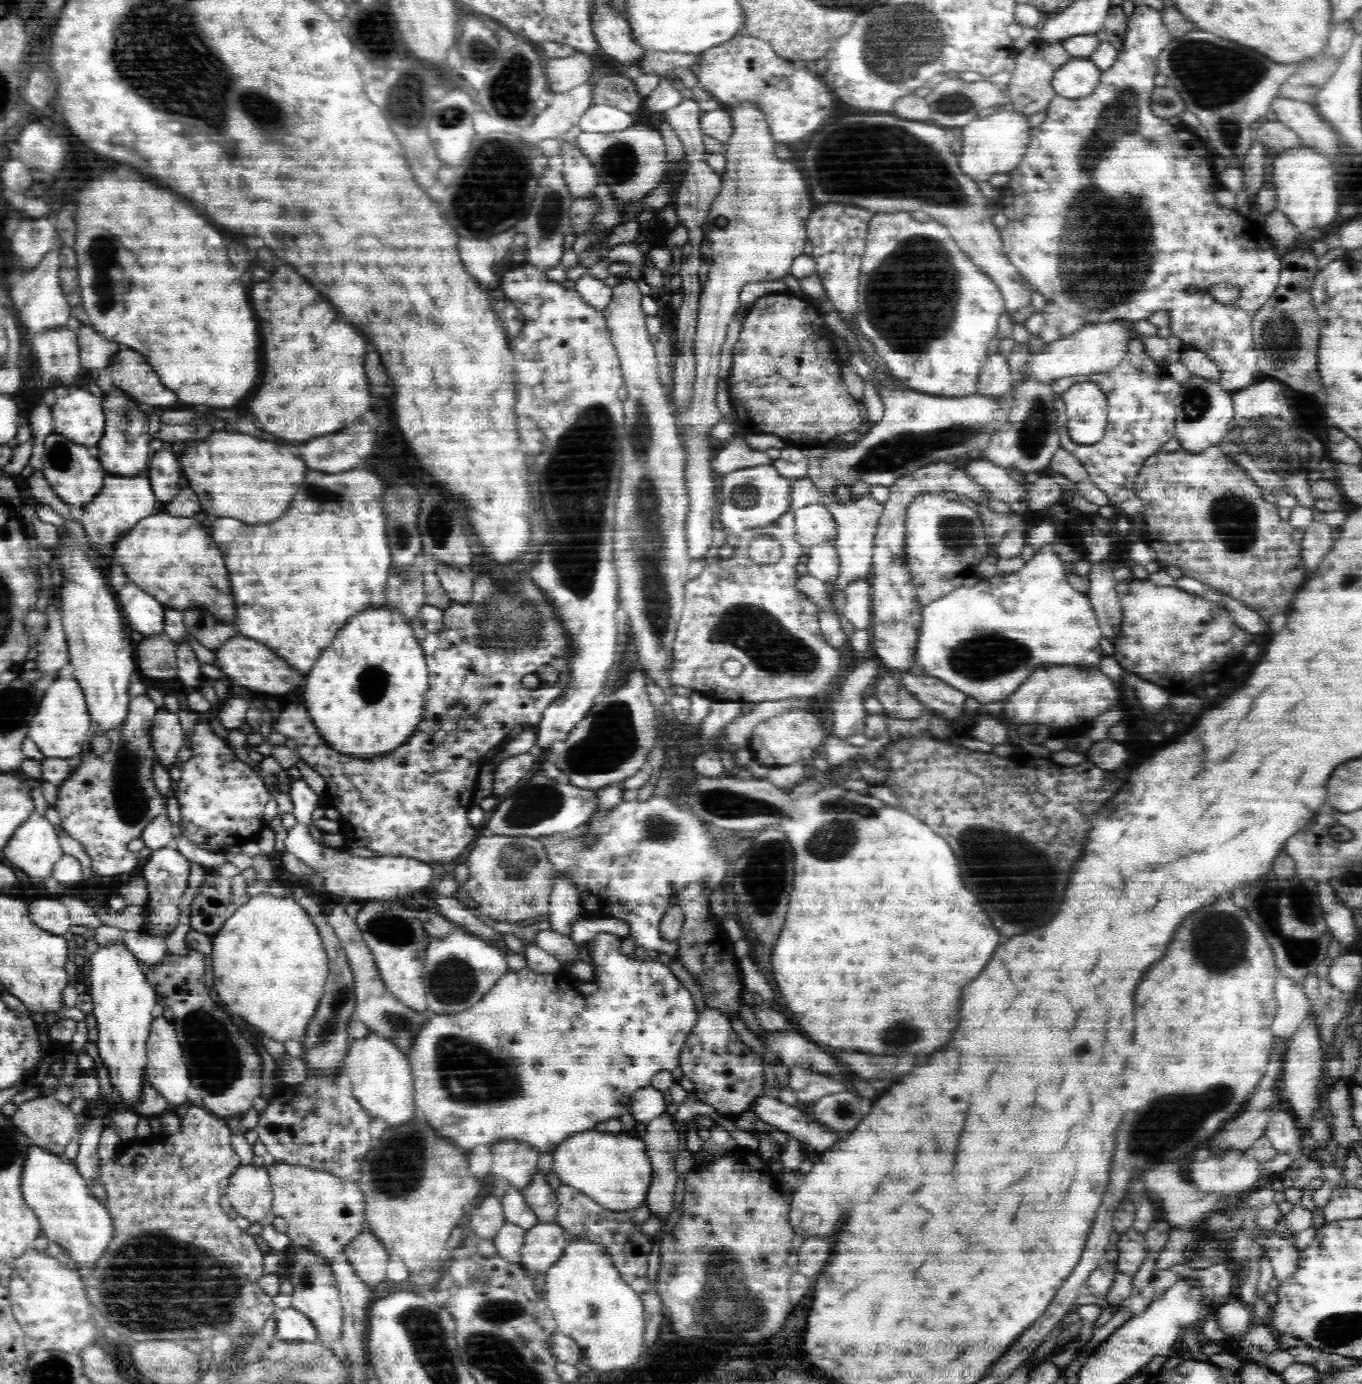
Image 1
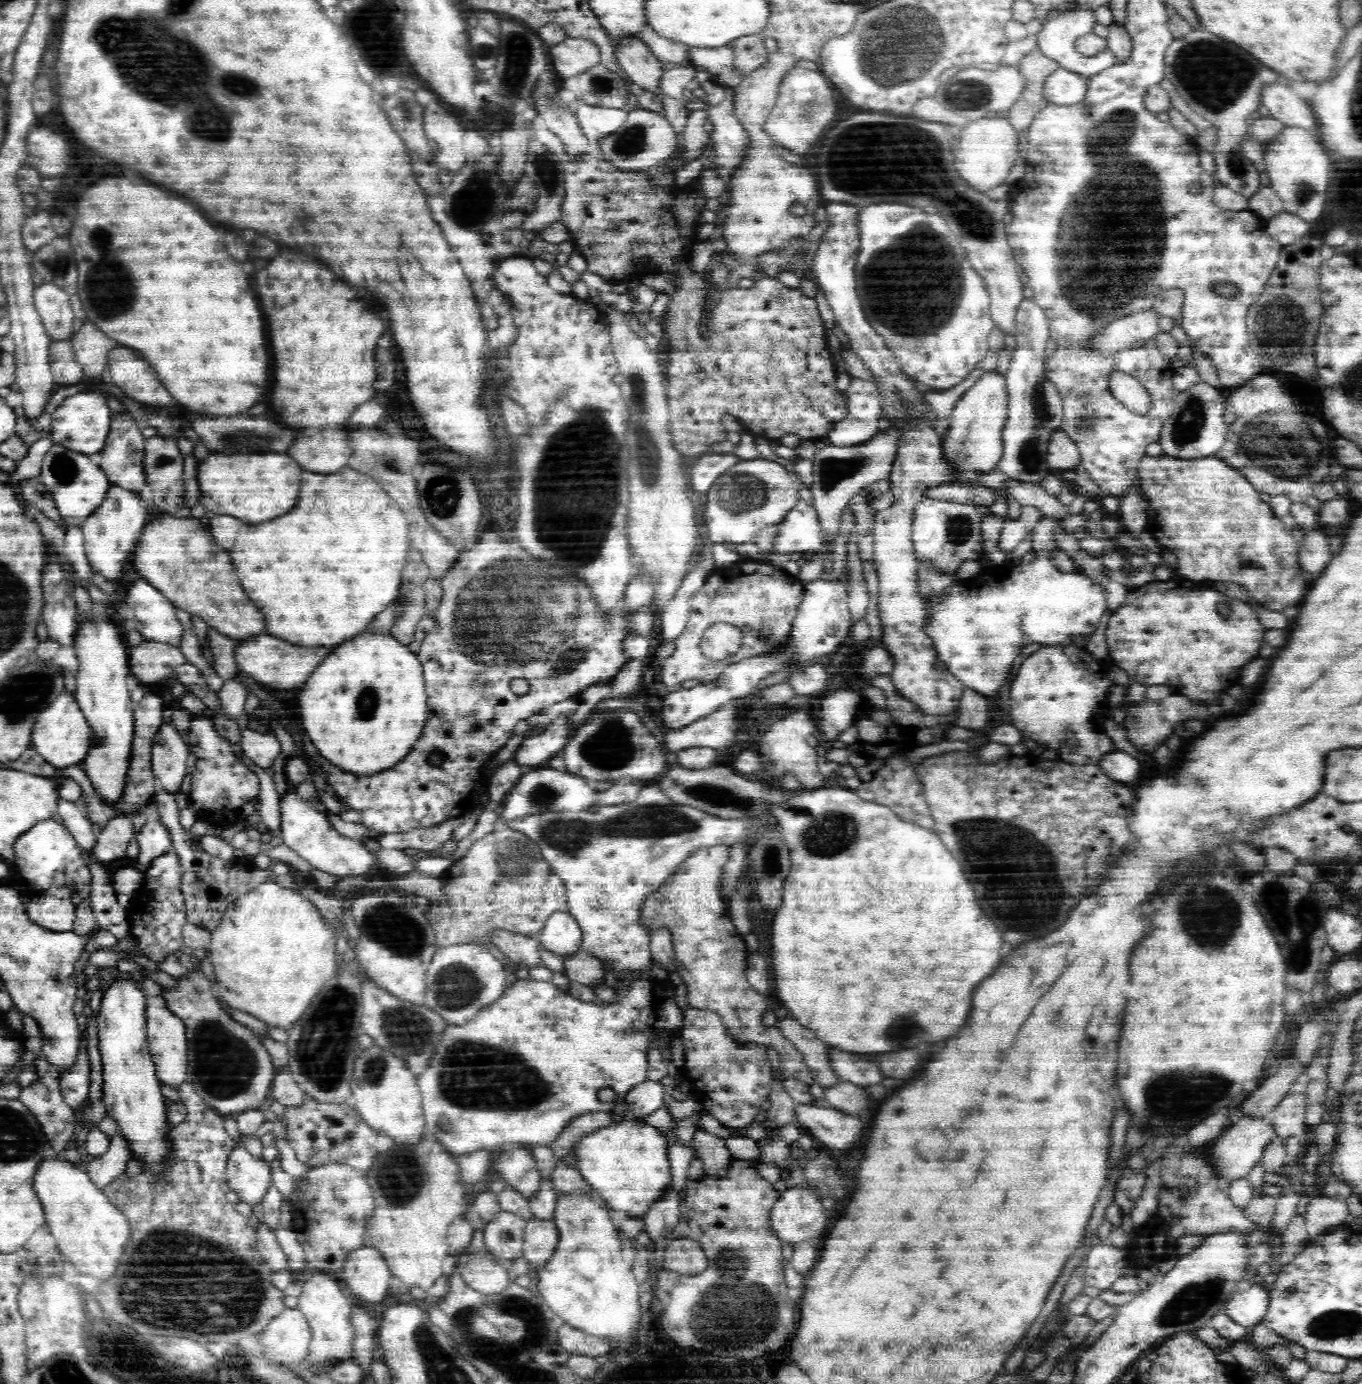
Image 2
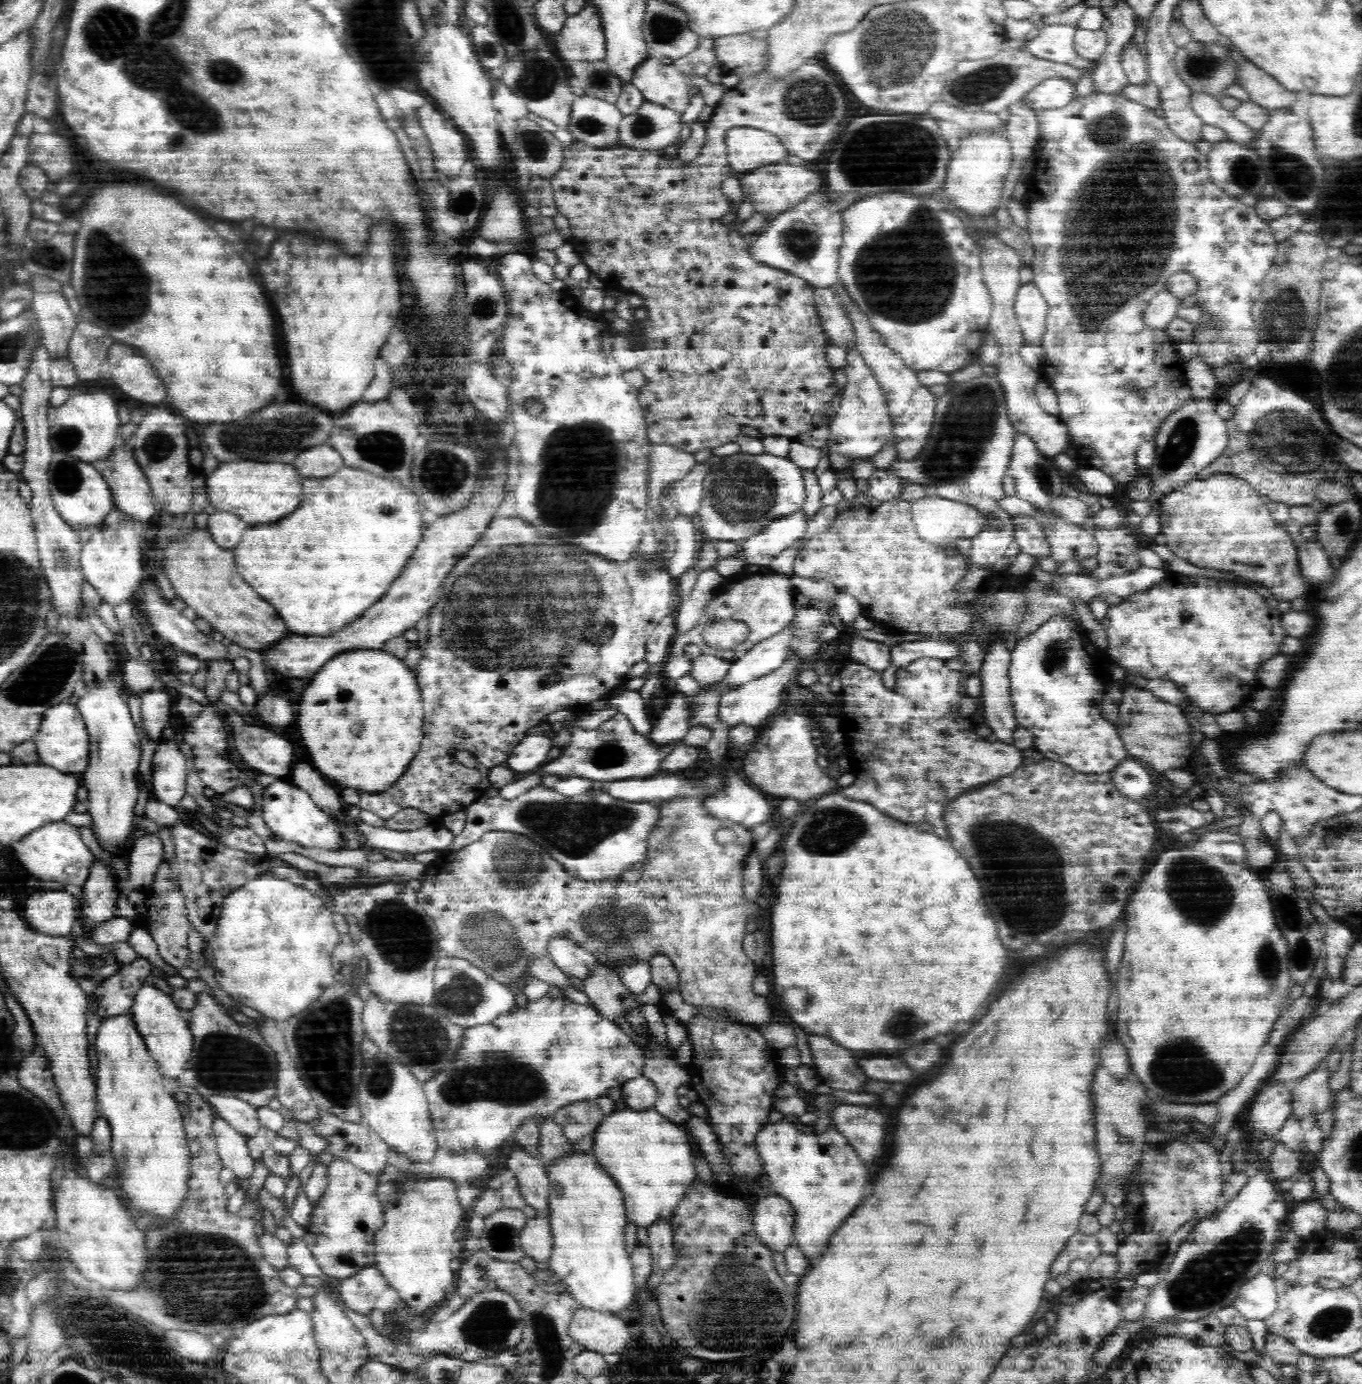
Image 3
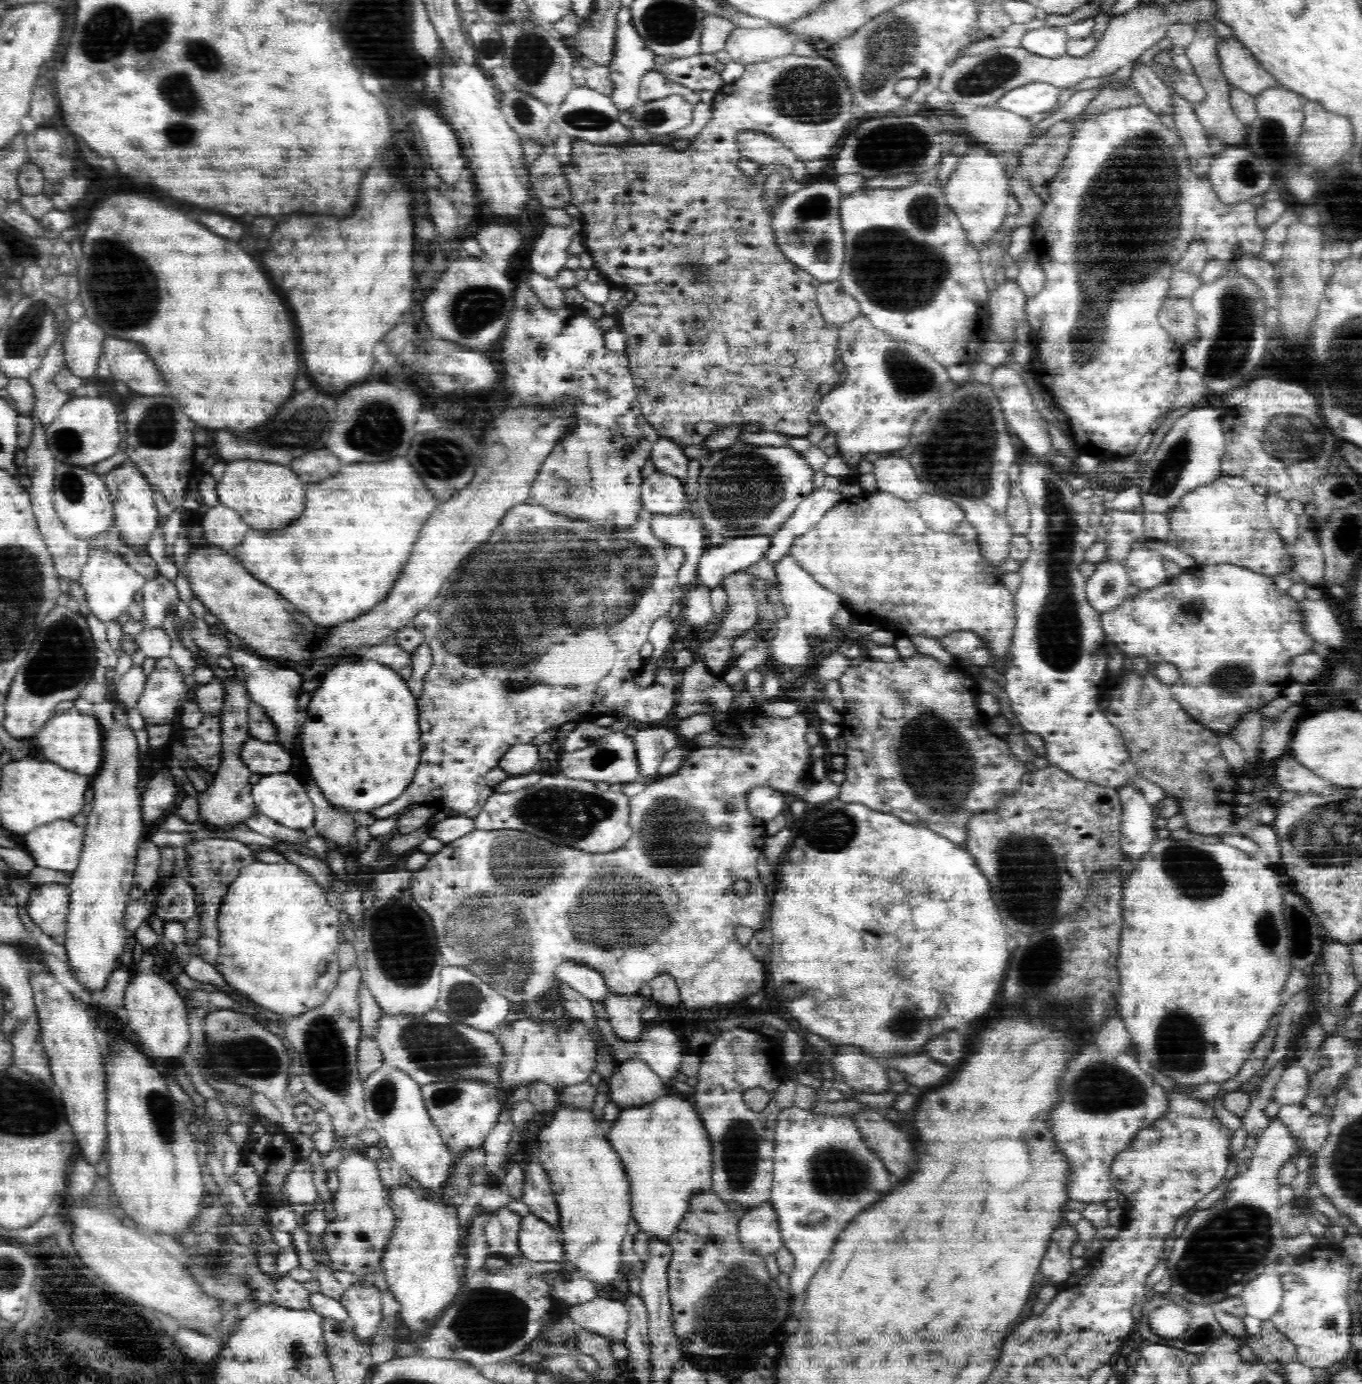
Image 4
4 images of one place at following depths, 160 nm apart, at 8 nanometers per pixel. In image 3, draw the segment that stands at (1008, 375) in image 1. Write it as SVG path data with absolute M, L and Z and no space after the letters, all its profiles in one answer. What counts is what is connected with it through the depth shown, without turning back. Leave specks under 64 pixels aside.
M982 374L936 399L932 430L924 450L914 460L893 461L888 473L920 484L930 497L950 498L1008 523L1011 514L1000 509L1000 501L1006 498L1002 480L1011 464L1015 434L1002 385L996 377Z

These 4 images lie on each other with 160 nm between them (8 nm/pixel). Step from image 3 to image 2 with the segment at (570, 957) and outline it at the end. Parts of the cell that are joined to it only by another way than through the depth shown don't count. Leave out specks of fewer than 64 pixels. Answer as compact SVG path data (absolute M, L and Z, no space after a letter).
M568 911L552 914L538 935L542 946L560 958L574 956L582 950L582 929Z

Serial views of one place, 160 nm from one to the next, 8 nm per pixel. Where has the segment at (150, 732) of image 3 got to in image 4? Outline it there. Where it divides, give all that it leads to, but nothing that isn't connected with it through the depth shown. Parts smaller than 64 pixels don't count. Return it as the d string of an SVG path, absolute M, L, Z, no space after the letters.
M158 658L135 708L146 725L165 724L178 716L182 698L186 698L186 683L180 678L180 670L170 658Z

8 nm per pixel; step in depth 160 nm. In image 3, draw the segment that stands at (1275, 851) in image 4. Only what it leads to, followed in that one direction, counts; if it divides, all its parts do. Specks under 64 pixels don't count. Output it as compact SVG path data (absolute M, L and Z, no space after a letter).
M1130 684L1125 687L1116 728L1130 756L1144 760L1154 770L1170 770L1170 766L1186 766L1190 756L1190 724L1186 714L1177 705L1163 701L1152 695L1146 688L1142 690Z

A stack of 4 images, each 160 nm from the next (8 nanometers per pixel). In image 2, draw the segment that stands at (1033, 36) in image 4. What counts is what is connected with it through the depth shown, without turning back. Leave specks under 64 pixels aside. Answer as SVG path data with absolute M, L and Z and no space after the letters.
M1077 7L1072 11L1058 14L1048 21L1043 21L1044 28L1037 34L1038 50L1047 58L1054 60L1060 64L1061 68L1074 71L1078 75L1082 75L1089 79L1091 76L1102 72L1116 65L1116 55L1112 51L1105 50L1092 57L1085 57L1076 51L1075 40L1082 35L1093 33L1093 28L1096 26L1095 11L1090 8Z

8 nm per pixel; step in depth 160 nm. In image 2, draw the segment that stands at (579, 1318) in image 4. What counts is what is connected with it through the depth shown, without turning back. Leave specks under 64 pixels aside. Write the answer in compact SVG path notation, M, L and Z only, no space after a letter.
M566 1323L558 1329L558 1342L572 1355L592 1357L606 1355L614 1345L607 1338L586 1334Z

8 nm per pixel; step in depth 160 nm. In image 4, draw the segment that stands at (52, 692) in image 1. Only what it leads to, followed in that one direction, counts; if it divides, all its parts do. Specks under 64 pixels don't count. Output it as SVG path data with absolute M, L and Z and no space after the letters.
M76 708L57 712L37 732L37 746L42 750L46 760L59 764L62 768L80 773L81 775L95 775L107 759L104 749L103 728L94 716L82 714Z

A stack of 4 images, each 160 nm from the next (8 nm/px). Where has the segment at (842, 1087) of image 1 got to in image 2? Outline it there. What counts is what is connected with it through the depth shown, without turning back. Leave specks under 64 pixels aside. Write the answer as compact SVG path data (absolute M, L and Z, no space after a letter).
M723 844L694 850L692 856L688 860L684 860L676 868L676 872L660 888L656 888L656 892L650 892L644 898L644 904L640 906L640 926L648 927L650 932L668 930L672 933L676 956L676 973L682 978L686 989L688 989L687 1002L690 1002L689 1007L716 1012L723 1023L727 1025L735 1040L764 1044L776 1049L784 1078L793 1078L795 1081L802 1082L810 1087L815 1084L815 1079L812 1069L805 1063L803 1054L783 1035L783 1032L779 1031L777 1026L770 1026L770 1028L762 1026L762 1019L770 1016L767 1011L766 996L760 994L748 983L746 977L746 944L740 942L742 936L734 930L734 926L730 922L728 908L724 906L722 896L718 894L720 874L722 874L722 866L726 864L726 860L728 860L728 848Z

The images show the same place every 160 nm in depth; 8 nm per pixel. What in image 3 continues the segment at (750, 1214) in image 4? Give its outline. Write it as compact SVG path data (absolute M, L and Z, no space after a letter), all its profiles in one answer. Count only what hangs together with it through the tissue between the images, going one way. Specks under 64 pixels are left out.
M780 1195L757 1198L753 1208L753 1230L771 1251L784 1252L793 1240L792 1205Z

